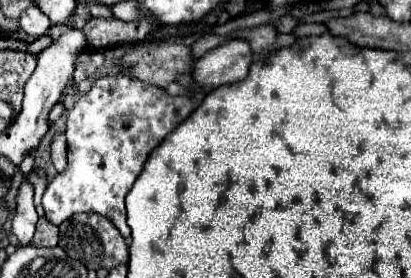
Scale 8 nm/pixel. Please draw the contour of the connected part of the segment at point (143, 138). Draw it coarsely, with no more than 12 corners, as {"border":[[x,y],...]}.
{"border":[[116,74],[68,112],[48,222],[108,216],[192,98]]}

